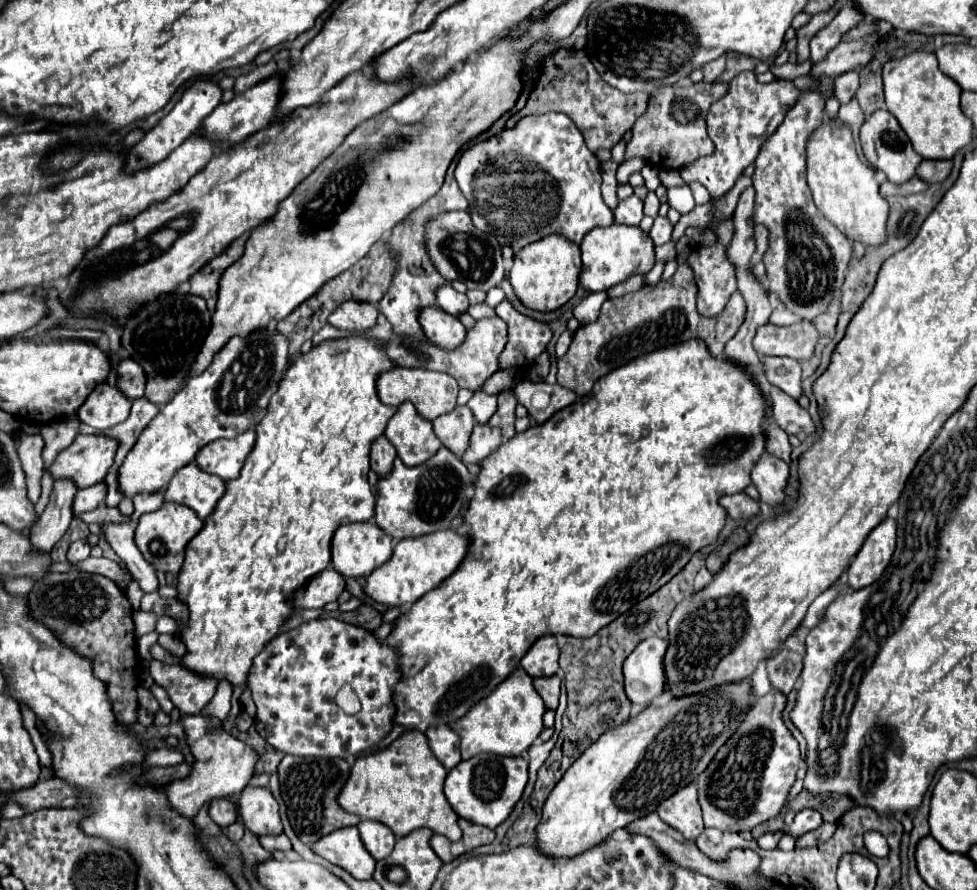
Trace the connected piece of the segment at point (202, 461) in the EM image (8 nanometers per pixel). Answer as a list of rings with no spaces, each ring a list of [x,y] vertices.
[[[248,429],[248,433],[242,433],[232,441],[212,441],[212,445],[196,453],[196,463],[202,471],[224,481],[234,479],[240,473],[240,467],[244,465],[248,453],[252,451],[254,439],[254,429]]]

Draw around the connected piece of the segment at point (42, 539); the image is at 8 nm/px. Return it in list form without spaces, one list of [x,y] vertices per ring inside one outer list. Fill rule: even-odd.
[[[54,481],[54,489],[50,493],[50,501],[40,515],[40,521],[30,533],[30,541],[34,547],[42,551],[50,551],[54,543],[66,533],[72,521],[72,501],[76,497],[76,485],[72,481]]]

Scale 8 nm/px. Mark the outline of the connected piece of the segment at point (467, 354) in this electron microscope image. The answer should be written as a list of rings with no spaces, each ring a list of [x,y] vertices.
[[[494,317],[476,321],[476,325],[468,331],[466,341],[454,351],[444,351],[432,345],[430,341],[420,341],[414,337],[392,337],[388,341],[386,353],[400,367],[424,367],[430,371],[444,371],[452,375],[460,387],[478,391],[484,385],[484,381],[498,369],[498,355],[502,353],[504,345],[506,345],[506,325],[504,321],[500,321],[500,317]]]

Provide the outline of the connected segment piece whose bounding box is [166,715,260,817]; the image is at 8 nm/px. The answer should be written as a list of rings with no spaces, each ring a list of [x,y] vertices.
[[[186,715],[182,717],[184,729],[186,729],[186,739],[192,749],[192,755],[196,757],[192,765],[192,773],[186,779],[176,779],[170,785],[166,785],[166,795],[178,813],[184,817],[194,817],[198,809],[212,801],[214,797],[226,797],[226,795],[240,795],[242,789],[248,785],[248,779],[254,775],[254,767],[260,759],[258,751],[246,745],[244,741],[228,735],[224,729],[220,731],[210,731],[206,725],[206,719],[202,715]]]

